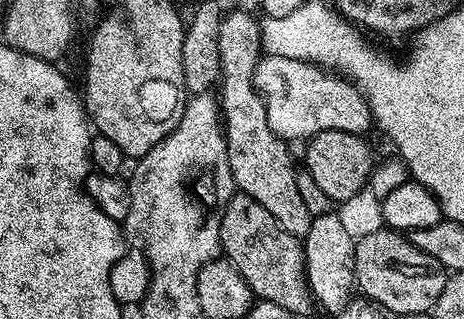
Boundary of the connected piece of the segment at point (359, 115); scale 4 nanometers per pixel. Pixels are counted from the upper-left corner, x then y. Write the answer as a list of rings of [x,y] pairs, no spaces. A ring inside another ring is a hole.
[[[264,55],[255,67],[255,89],[263,99],[269,130],[284,142],[306,142],[329,130],[363,134],[373,124],[371,108],[354,83],[310,60]]]

